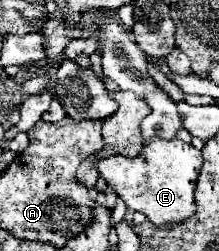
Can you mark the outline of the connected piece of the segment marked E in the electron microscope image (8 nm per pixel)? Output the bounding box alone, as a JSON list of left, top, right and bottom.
[97,139,203,225]

